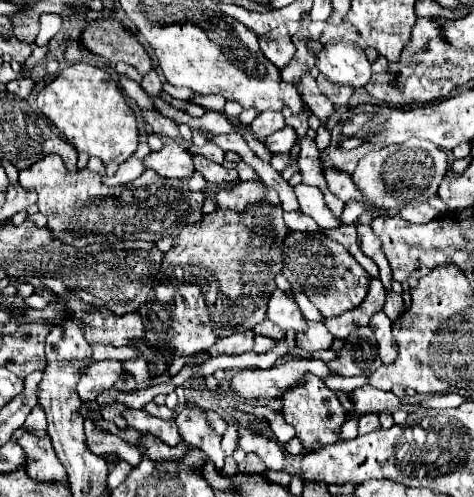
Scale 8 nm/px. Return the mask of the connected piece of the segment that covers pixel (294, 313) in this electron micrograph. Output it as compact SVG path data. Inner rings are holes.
M279 289L271 295L267 319L271 319L275 325L279 325L285 331L307 331L307 321L299 311L299 305L295 303L293 297L289 297Z

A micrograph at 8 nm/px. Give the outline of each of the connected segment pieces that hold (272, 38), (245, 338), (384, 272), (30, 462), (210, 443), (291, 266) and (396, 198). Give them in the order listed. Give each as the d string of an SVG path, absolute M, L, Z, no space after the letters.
M277 25L275 29L271 29L269 33L259 37L259 47L263 51L263 55L277 67L277 69L285 69L295 53L291 35L287 33L285 25Z
M253 331L219 337L217 343L209 349L209 353L213 357L217 357L217 355L241 355L253 347L253 337L255 337Z
M359 225L357 227L357 241L359 241L359 247L361 251L373 259L379 267L379 273L381 273L381 283L385 285L387 291L393 291L391 289L391 283L393 283L393 277L391 277L391 269L389 269L389 263L385 259L385 255L381 253L381 243L377 241L377 237L373 235L373 231L369 231L369 225Z
M23 433L17 443L25 451L25 471L37 481L67 481L65 467L57 461L49 437Z
M185 409L177 419L177 429L185 443L199 447L207 453L207 457L215 463L215 467L223 469L225 451L221 449L221 437L209 427L209 421L205 419L205 413L199 409Z
M291 231L287 235L287 239L283 241L283 275L289 279L289 283L295 289L301 289L309 299L317 297L317 309L325 315L325 317L337 317L343 315L345 311L351 311L355 307L359 307L359 303L365 299L367 291L369 291L369 273L353 259L353 255L337 241L315 241L309 239L309 233L299 233L299 231Z
M413 137L403 145L391 145L369 153L357 163L351 177L353 183L365 193L365 197L369 197L377 207L389 207L393 211L399 211L409 205L425 203L429 197L433 197L445 173L447 155L433 143Z

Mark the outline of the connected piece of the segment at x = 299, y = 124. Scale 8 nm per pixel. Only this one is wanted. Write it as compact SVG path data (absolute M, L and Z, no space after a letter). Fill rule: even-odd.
M283 109L281 113L283 113L283 117L285 117L285 125L289 125L289 127L295 129L297 139L303 139L305 133L309 131L309 127L307 127L307 117L309 117L311 111L305 109L305 113L301 113L301 117L293 117L293 113L289 113L289 109Z

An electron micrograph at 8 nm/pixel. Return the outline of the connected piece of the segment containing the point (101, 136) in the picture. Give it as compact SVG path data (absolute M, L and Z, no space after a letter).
M85 63L65 67L49 85L39 91L37 105L77 151L99 157L109 177L113 177L117 167L137 149L139 125L135 111L127 105L119 85L113 83L109 73L99 67Z

